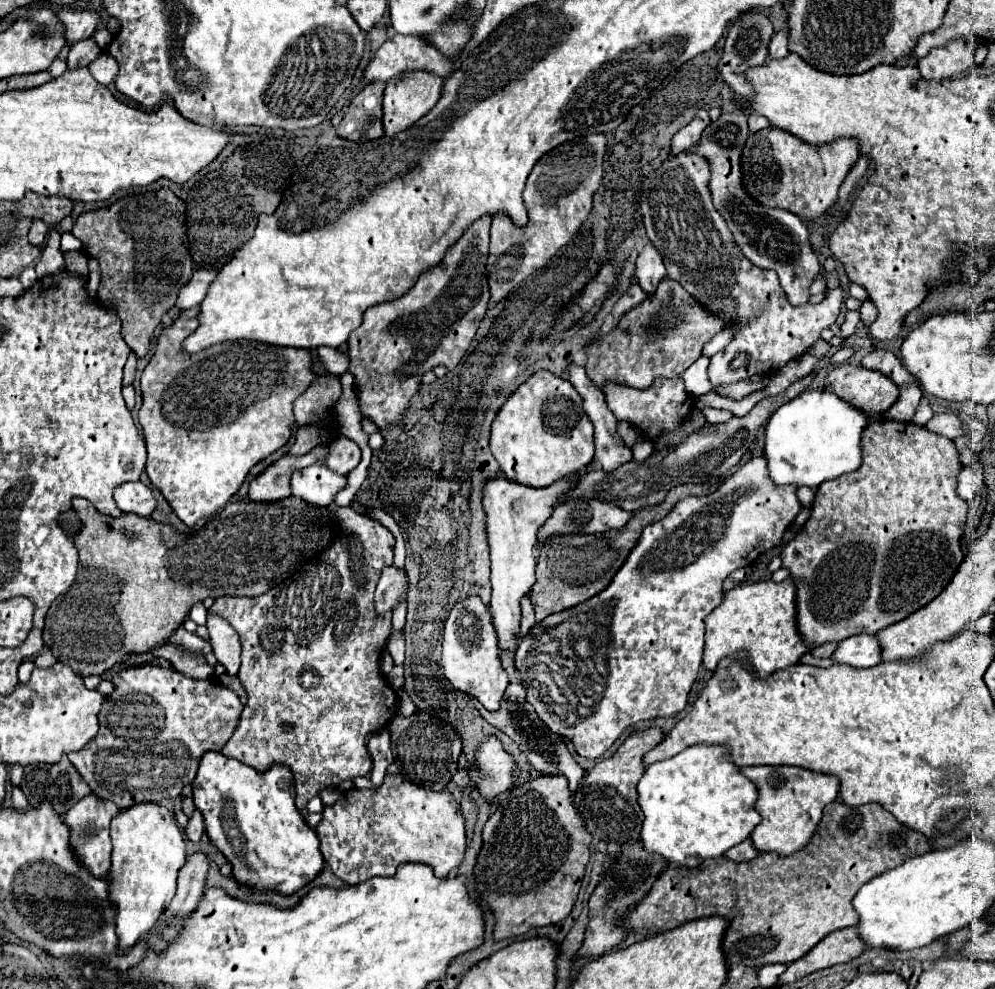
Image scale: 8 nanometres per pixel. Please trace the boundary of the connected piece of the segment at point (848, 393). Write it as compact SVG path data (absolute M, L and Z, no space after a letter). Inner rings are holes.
M849 363L829 371L825 391L835 393L845 403L869 413L871 417L883 415L899 397L899 387L889 377L865 367L853 367Z

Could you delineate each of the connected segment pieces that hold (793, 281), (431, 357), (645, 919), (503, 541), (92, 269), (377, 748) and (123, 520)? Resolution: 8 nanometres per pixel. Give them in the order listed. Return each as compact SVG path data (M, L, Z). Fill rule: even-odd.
M733 111L723 113L717 121L709 123L705 131L701 133L701 141L693 145L687 153L695 153L705 157L711 169L709 179L709 191L713 197L715 209L721 213L721 217L727 221L727 227L733 233L733 239L737 241L737 247L741 253L757 267L769 267L779 275L781 287L787 293L787 299L791 305L805 305L809 301L809 285L819 275L821 263L817 255L813 253L809 241L807 241L807 225L791 211L779 209L779 207L767 207L761 205L757 199L753 199L743 183L743 171L741 171L741 153L745 147L745 141L749 137L747 129L747 117L745 113Z
M491 215L473 221L473 225L465 229L461 239L457 239L457 243L449 247L449 253L445 253L441 263L421 273L421 277L417 279L417 283L409 293L405 293L401 299L393 303L381 303L369 307L363 315L363 323L349 335L347 339L349 343L347 355L351 359L349 373L353 373L355 377L357 405L361 417L373 421L379 429L385 429L389 425L399 425L405 419L405 413L411 405L411 397L419 393L421 377L425 371L437 365L455 367L469 349L469 343L489 303L489 285L485 271L489 257L489 227L491 227Z
M835 799L825 807L823 819L817 831L813 833L813 837L809 839L809 843L789 857L777 857L775 853L761 853L757 861L741 861L741 863L717 857L717 859L705 859L701 867L697 867L695 871L677 865L667 865L667 869L657 877L649 893L621 917L621 927L633 935L643 935L643 933L653 935L669 931L685 921L717 915L729 921L723 933L723 955L727 965L737 965L737 963L743 963L747 967L763 967L771 963L789 965L801 959L827 933L853 927L857 923L857 913L851 901L855 893L861 889L861 885L885 873L887 869L901 865L909 857L927 853L929 849L931 847L927 837L901 825L881 805L869 803L861 807L847 807L839 799Z
M577 475L563 477L549 487L533 489L529 485L517 485L505 477L491 479L485 485L483 507L487 513L487 537L491 551L491 603L489 611L497 633L499 657L515 657L515 649L521 641L521 599L529 593L535 583L537 565L537 529L547 521L551 511L559 505L559 495L569 491L577 481Z
M89 257L89 263L87 263L87 269L89 269L89 293L95 295L97 289L99 289L99 267L97 267L97 259Z
M383 729L379 733L375 733L369 743L369 753L373 759L373 769L371 775L367 779L355 779L355 787L357 789L369 789L369 787L379 787L383 783L383 777L387 773L387 767L393 763L393 753L389 747L389 733Z
M287 497L287 499L281 499L281 501L271 501L271 503L255 503L255 501L249 501L249 503L243 503L243 501L235 501L235 503L229 503L219 515L215 515L209 523L205 523L203 527L199 529L193 529L189 533L177 533L171 525L163 525L163 523L157 523L153 519L145 519L145 517L137 517L135 513L123 513L121 517L103 517L99 515L93 505L85 499L73 499L73 509L77 513L77 517L81 519L81 529L79 533L75 535L73 543L75 547L79 549L79 557L81 557L81 563L83 563L83 571L75 585L71 587L69 593L65 593L63 597L59 597L47 611L47 617L45 617L45 629L43 629L43 641L45 645L53 651L53 655L57 657L57 661L61 661L63 665L69 665L77 675L81 677L87 677L87 675L101 675L105 673L107 669L111 669L115 663L119 661L125 661L129 657L129 653L137 655L137 653L145 653L145 651L151 651L155 649L159 643L163 643L181 623L183 619L189 615L189 609L193 607L193 603L197 601L203 601L207 597L255 597L255 595L263 595L267 593L275 583L273 581L279 581L279 579L285 579L285 571L289 571L295 561L303 561L305 557L313 557L317 555L319 551L323 551L325 547L329 547L331 543L331 537L333 537L333 519L331 519L331 511L329 507L313 507L313 505L307 505L305 501L297 499L297 497Z

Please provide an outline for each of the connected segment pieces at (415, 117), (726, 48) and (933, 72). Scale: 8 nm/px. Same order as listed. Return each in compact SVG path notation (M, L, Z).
M413 71L413 73L405 73L401 77L393 77L387 81L385 87L385 95L383 95L383 129L385 135L397 135L401 131L405 131L407 127L411 127L413 123L417 123L423 115L427 115L435 103L439 101L443 91L443 79L427 73L427 71Z
M745 11L737 19L733 19L729 25L729 33L727 33L727 39L723 45L723 55L719 59L719 73L733 91L741 93L747 99L753 95L753 91L751 91L749 83L743 81L741 73L749 67L765 63L765 59L769 55L769 41L773 37L773 33L775 33L775 29L773 29L771 19L761 11Z
M957 39L945 47L933 49L927 57L919 59L917 67L925 79L955 79L973 67L973 51L977 43L971 39Z

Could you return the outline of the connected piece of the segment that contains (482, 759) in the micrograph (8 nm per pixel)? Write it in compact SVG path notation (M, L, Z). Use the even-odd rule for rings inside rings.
M489 737L481 743L477 761L469 769L479 799L489 805L497 803L499 797L513 789L515 773L519 773L519 765L515 765L513 757L503 749L503 743L497 737ZM507 763L513 763L513 767L507 767Z

